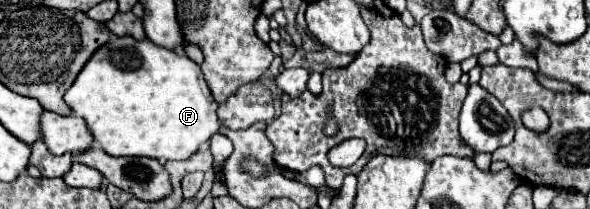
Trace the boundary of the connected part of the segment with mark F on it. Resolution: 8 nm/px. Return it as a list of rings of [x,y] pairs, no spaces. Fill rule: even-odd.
[[[112,35],[110,43],[94,53],[86,67],[78,73],[74,85],[66,93],[68,107],[86,119],[96,145],[112,157],[152,157],[164,161],[184,161],[194,155],[202,143],[218,133],[218,103],[214,101],[200,67],[176,51],[154,45],[148,39],[136,41],[132,37]]]

